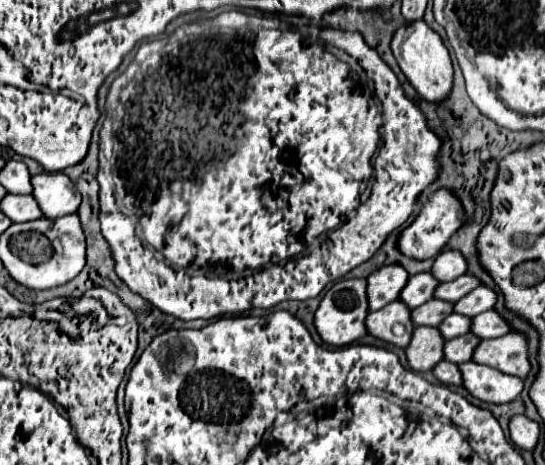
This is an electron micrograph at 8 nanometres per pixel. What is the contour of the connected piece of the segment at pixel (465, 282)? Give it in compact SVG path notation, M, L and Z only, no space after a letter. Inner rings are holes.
M464 274L452 282L444 282L436 288L434 296L440 300L450 300L450 302L458 302L462 296L466 296L468 292L472 292L476 286L480 286L482 282L472 276L472 274Z

